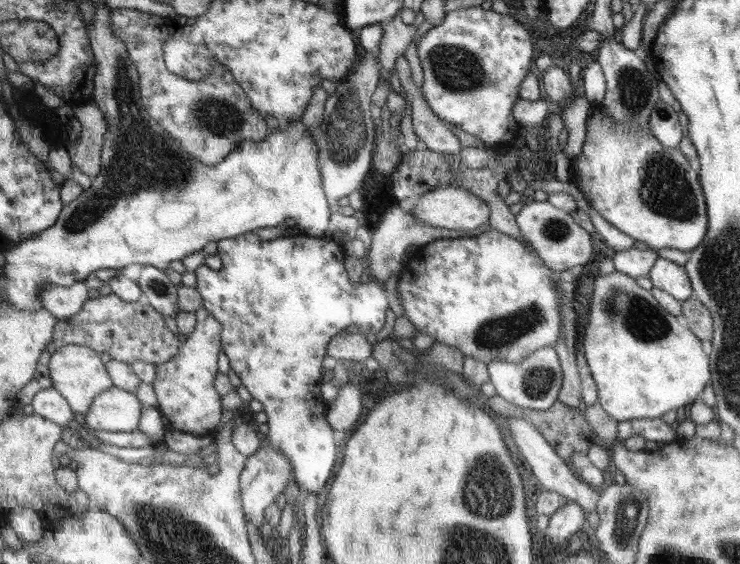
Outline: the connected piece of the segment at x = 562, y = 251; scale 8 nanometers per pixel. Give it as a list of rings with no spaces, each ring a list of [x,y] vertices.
[[[547,201],[526,203],[515,216],[515,221],[524,240],[530,242],[534,250],[537,250],[550,270],[558,272],[571,269],[579,270],[591,260],[590,256],[594,250],[590,232],[582,227],[572,214],[560,210],[552,203]]]

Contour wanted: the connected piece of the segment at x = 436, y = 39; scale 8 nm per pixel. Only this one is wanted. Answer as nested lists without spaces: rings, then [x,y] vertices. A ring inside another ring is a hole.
[[[480,5],[448,12],[439,25],[434,25],[416,43],[423,69],[422,94],[432,112],[447,124],[454,124],[476,136],[489,148],[510,148],[517,141],[518,131],[522,127],[512,116],[512,106],[518,100],[520,83],[532,70],[534,49],[530,32],[510,15],[492,9],[484,10]]]

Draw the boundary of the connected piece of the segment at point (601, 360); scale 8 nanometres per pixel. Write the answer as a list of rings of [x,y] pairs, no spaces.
[[[614,271],[595,276],[590,314],[584,332],[584,354],[597,384],[598,404],[616,422],[641,418],[661,418],[670,410],[699,400],[713,376],[711,357],[704,353],[701,339],[677,315],[670,314],[630,275]]]

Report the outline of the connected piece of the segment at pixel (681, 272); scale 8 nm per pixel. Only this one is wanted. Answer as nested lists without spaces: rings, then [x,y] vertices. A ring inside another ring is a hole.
[[[658,257],[648,277],[654,288],[671,294],[676,300],[690,299],[693,295],[691,282],[683,266],[666,258]]]

